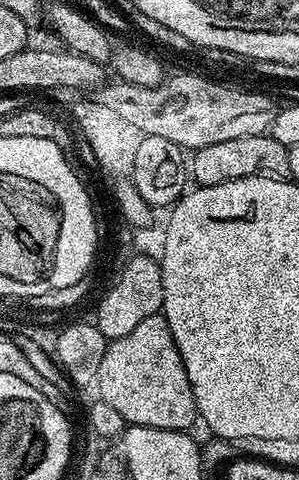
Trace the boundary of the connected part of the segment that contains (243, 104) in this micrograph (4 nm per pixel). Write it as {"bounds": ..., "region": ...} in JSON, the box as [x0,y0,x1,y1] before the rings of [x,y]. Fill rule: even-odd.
{"bounds":[93,74,277,152],"region":[[[198,74],[169,75],[158,86],[111,82],[93,91],[94,102],[122,117],[141,135],[161,136],[188,152],[219,141],[267,133],[277,112],[276,103],[266,94],[232,88]]]}

